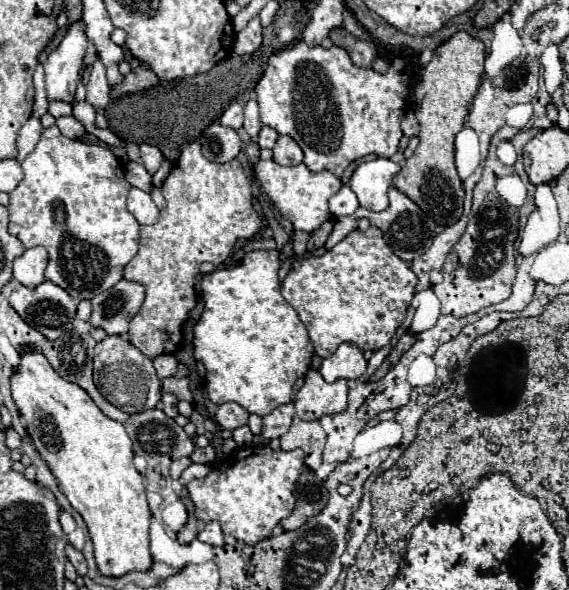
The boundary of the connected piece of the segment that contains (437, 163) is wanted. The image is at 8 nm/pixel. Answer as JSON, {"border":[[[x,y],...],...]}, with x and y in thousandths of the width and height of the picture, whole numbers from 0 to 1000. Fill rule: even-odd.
{"border":[[[805,53],[766,80],[759,103],[745,114],[738,141],[728,151],[728,192],[738,208],[738,242],[728,263],[710,273],[703,293],[692,300],[692,317],[717,331],[770,381],[801,378],[812,364],[815,320],[798,283],[798,229],[815,215],[815,202],[822,195],[819,181],[833,168],[851,127],[851,100],[851,73],[819,53]]]}

